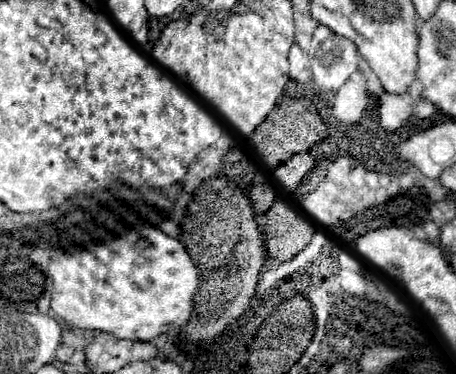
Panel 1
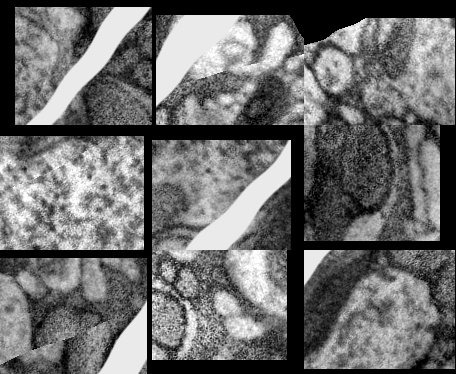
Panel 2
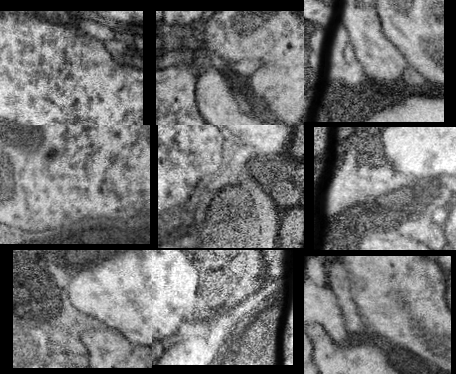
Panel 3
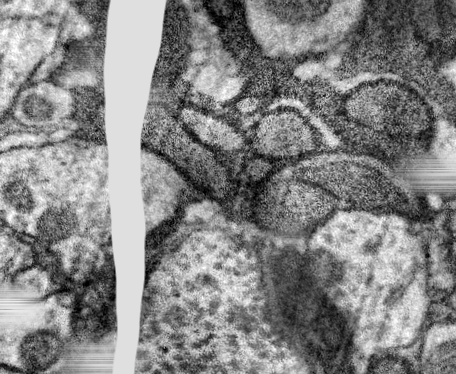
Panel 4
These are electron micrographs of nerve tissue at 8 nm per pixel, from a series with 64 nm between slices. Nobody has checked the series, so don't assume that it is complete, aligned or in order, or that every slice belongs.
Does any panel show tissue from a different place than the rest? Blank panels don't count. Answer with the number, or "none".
none

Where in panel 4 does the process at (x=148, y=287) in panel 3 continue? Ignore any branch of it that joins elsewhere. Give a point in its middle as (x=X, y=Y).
(x=370, y=268)

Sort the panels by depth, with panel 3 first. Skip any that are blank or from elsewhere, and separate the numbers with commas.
3, 2, 1, 4

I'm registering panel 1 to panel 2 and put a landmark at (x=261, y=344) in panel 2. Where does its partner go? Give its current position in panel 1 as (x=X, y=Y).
(x=358, y=307)

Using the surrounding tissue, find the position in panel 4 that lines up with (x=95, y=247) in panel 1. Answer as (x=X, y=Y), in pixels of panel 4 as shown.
(x=344, y=312)

